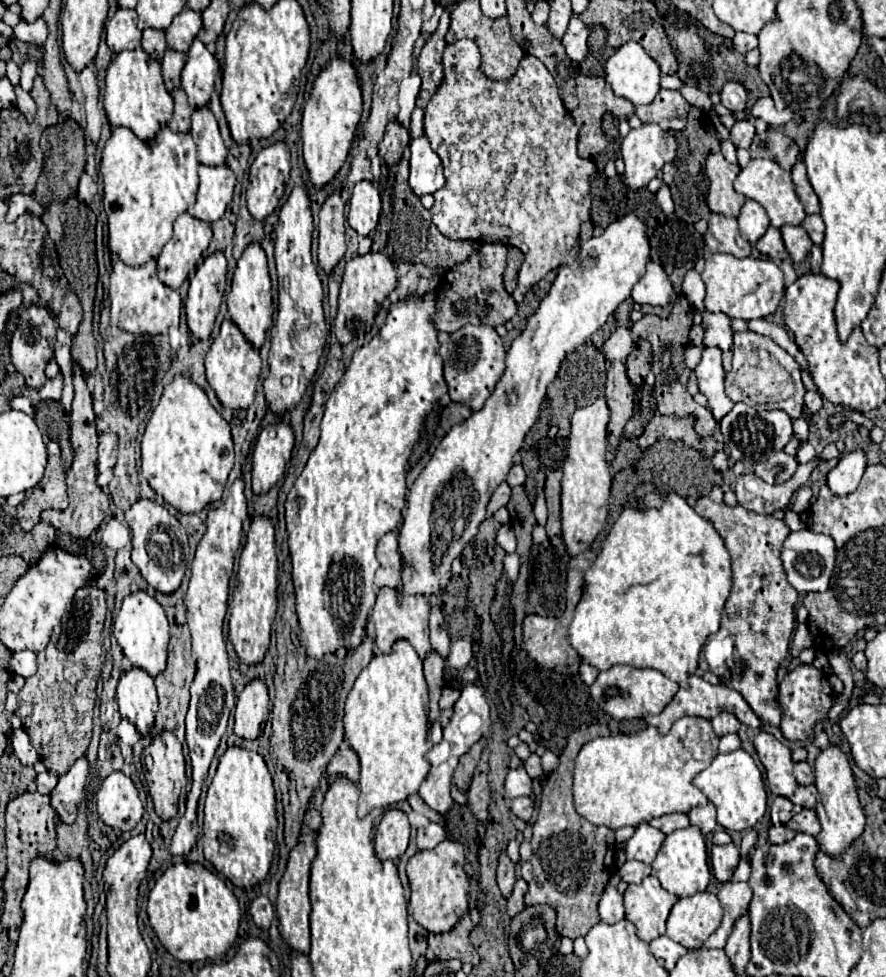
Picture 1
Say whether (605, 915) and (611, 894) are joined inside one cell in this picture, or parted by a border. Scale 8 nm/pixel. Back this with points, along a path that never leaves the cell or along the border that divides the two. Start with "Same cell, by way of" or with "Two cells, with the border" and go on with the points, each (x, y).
Same cell, by way of (607, 905)

